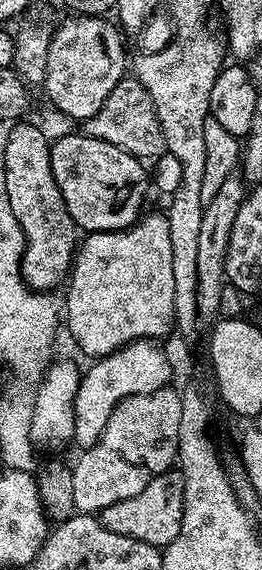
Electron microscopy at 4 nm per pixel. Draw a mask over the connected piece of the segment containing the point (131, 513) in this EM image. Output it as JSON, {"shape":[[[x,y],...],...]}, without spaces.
{"shape":[[[174,469],[148,481],[148,485],[144,485],[144,489],[136,497],[128,497],[128,501],[118,501],[116,505],[108,505],[108,509],[100,512],[104,529],[120,533],[120,537],[132,537],[136,541],[144,541],[159,549],[165,549],[169,543],[176,541],[183,517],[182,477]]]}

